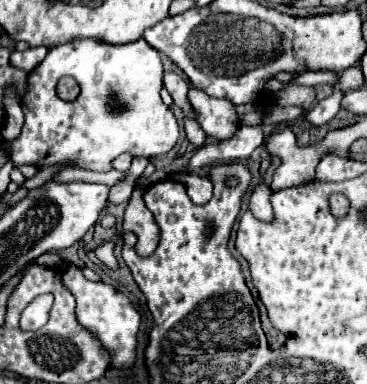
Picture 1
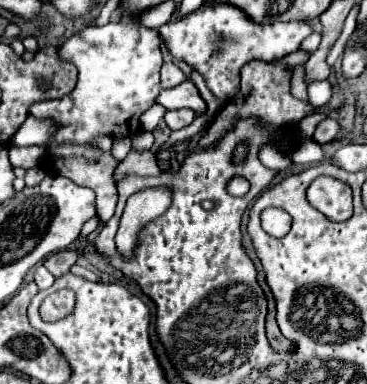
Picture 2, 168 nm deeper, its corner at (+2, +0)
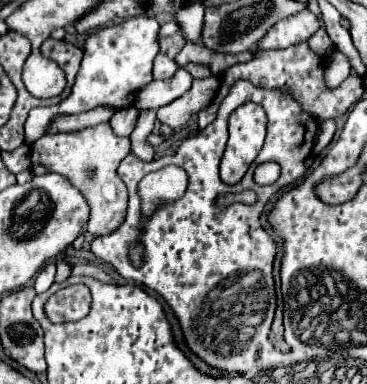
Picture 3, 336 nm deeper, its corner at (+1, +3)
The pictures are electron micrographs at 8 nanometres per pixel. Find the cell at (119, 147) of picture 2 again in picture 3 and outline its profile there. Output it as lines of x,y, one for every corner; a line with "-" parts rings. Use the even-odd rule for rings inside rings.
129,105
127,109
119,109
115,111
115,115
111,117
111,127
117,135
121,137
129,137
135,129
135,123
137,123
137,117
139,117
139,109
135,109
133,105

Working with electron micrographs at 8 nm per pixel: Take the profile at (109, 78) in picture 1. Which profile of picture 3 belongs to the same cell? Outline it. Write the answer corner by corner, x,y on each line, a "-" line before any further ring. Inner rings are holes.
129,17
127,21
103,27
99,33
87,35
85,41
85,57
81,63
81,69
77,73
73,91
67,99
63,99
59,105
53,107
35,107
29,112
24,125
25,143
31,145
39,138
47,134
46,128
52,117
59,114
76,114
89,111
97,105
109,105
113,109
125,109
133,103
135,91
149,83
153,59
159,53
159,41
157,41
159,23
153,17

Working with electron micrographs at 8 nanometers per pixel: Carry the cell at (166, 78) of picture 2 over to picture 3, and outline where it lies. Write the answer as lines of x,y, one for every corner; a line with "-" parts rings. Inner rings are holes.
159,55
153,61
153,79
167,79
167,77
175,75
175,69
177,69
177,65
173,59
169,59
167,55

